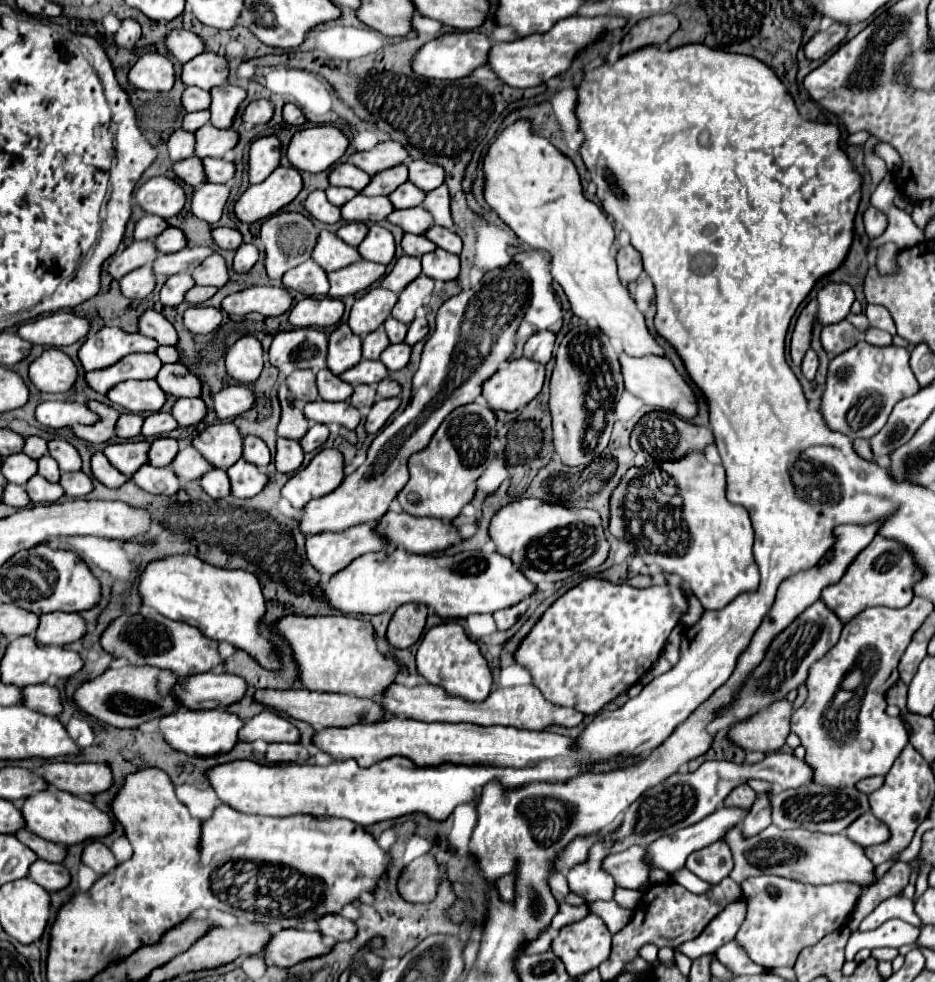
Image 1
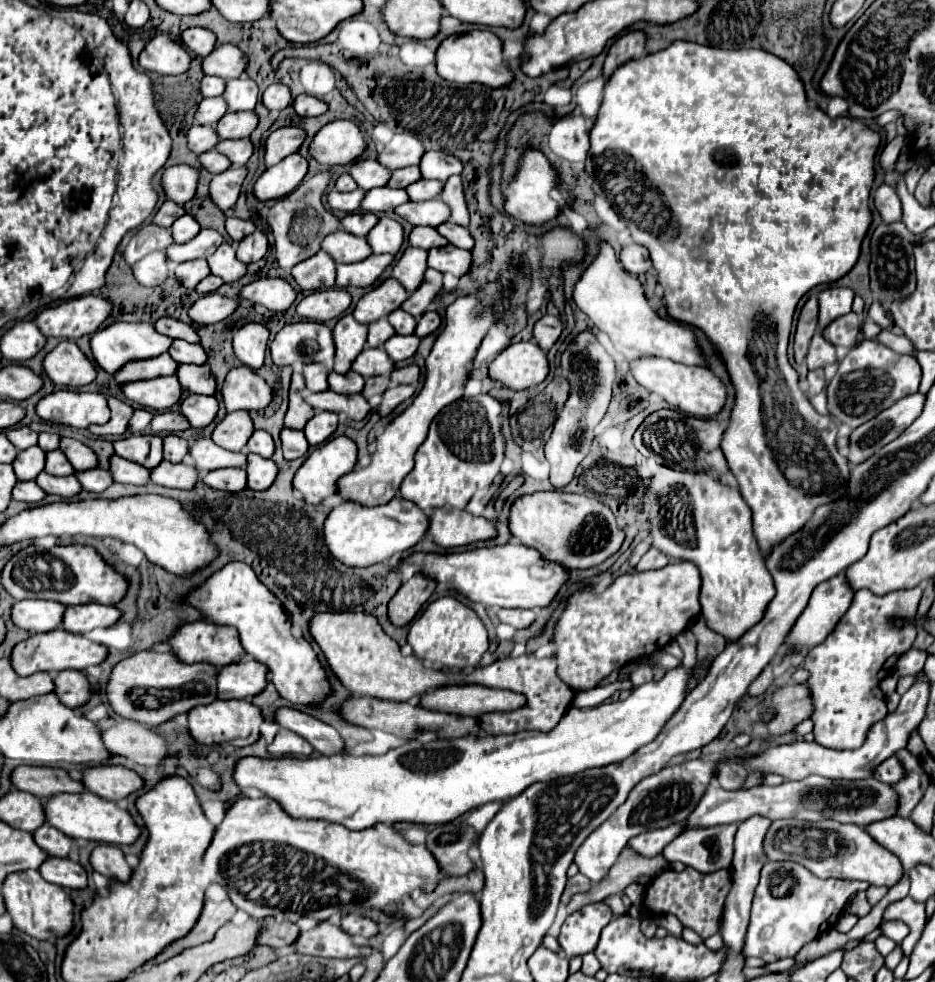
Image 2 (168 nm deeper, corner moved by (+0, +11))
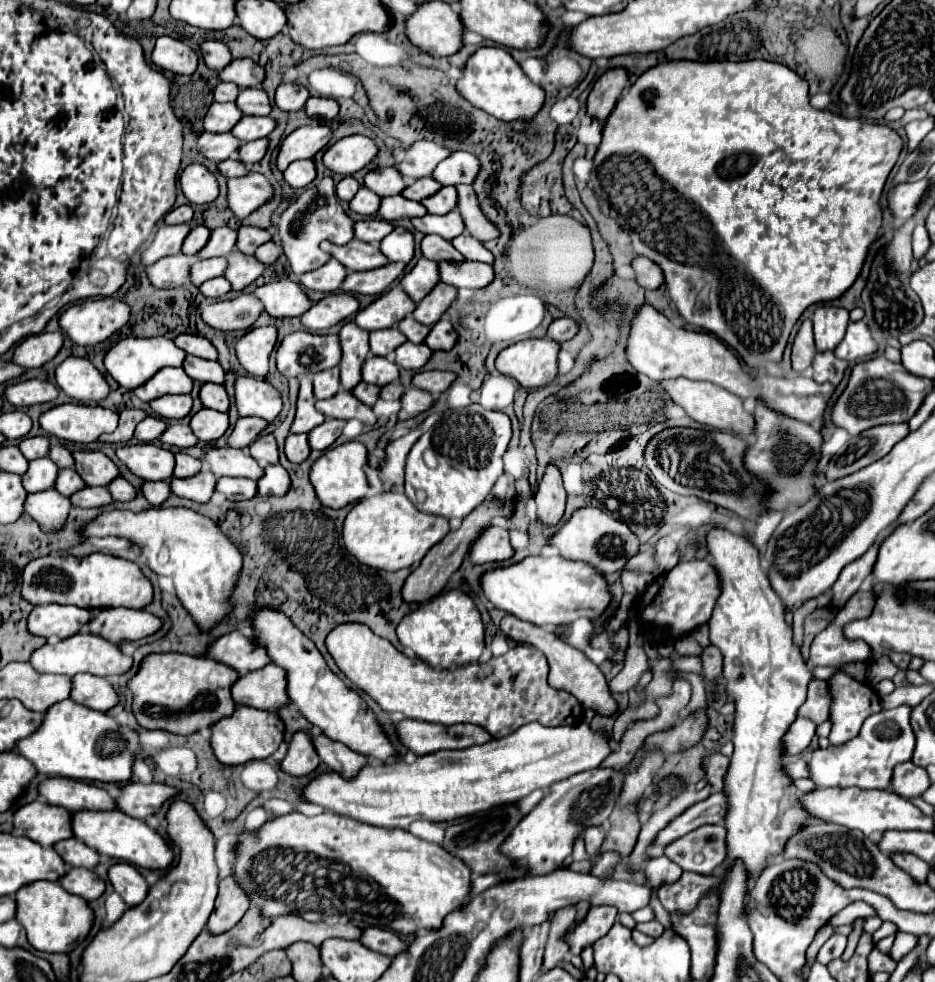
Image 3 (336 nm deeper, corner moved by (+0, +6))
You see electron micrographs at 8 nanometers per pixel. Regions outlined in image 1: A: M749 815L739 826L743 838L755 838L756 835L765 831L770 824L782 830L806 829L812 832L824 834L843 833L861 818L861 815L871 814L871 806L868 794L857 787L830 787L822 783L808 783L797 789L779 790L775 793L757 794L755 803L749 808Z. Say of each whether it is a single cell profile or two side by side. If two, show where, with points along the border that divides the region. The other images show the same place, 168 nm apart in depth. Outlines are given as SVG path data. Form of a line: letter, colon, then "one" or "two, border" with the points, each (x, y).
A: two, border (771, 793), (767, 800), (770, 805), (771, 823)

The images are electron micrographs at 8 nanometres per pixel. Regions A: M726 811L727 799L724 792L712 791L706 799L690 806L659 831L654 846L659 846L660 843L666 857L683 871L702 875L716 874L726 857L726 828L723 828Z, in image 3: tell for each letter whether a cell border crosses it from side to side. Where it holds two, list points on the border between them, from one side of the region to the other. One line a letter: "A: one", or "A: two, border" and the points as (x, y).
A: two, border (722, 824), (702, 824), (662, 847)

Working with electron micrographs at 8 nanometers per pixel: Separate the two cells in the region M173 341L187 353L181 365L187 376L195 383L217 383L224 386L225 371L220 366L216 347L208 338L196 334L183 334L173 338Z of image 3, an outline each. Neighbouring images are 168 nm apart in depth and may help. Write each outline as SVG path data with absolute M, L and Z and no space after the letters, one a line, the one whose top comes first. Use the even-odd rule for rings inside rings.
M183 334L173 338L176 344L187 355L192 355L207 361L219 362L219 355L214 344L208 338L196 334Z
M187 355L181 367L195 383L217 383L224 386L226 376L220 362L207 361L207 359Z

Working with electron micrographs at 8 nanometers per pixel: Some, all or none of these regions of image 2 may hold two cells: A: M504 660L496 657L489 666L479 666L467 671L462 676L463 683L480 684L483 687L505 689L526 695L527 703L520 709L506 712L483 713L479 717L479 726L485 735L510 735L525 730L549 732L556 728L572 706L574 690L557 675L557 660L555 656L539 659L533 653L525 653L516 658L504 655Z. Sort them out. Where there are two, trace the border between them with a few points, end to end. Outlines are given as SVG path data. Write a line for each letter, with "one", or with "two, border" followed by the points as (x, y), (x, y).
A: one

